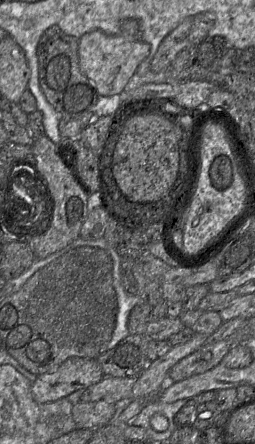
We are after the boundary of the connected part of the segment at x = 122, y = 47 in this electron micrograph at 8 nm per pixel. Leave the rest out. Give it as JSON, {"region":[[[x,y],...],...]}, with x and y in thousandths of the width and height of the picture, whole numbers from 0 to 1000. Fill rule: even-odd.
{"region":[[[533,43],[478,50],[475,72],[431,79],[396,68],[325,77],[306,90],[310,146],[329,167],[369,187],[392,216],[475,212],[541,149],[588,119],[588,101],[545,86],[549,56]]]}

